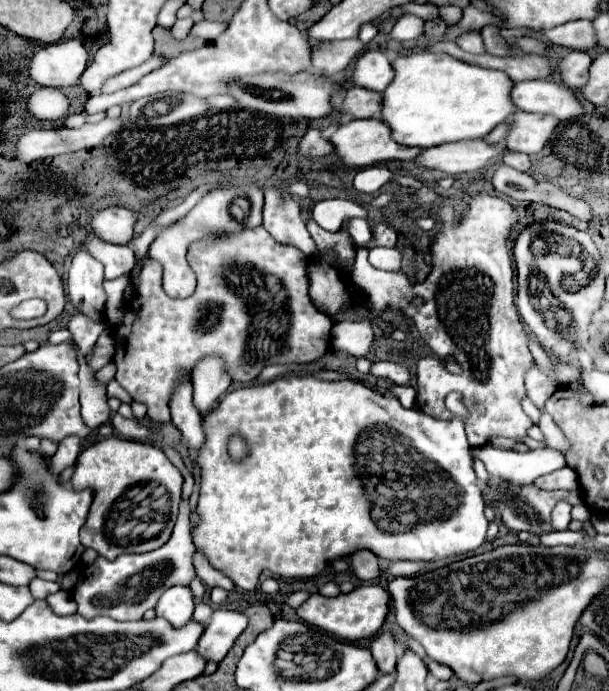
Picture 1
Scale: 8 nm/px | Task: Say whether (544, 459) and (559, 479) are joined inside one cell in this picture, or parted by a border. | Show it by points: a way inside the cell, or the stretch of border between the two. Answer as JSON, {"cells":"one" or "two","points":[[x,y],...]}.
{"cells":"two","points":[[533,484],[533,482],[538,477],[541,477],[542,475],[548,474],[549,472],[567,466]]}

